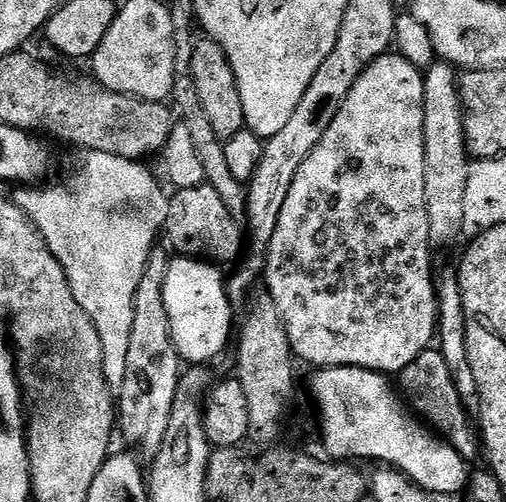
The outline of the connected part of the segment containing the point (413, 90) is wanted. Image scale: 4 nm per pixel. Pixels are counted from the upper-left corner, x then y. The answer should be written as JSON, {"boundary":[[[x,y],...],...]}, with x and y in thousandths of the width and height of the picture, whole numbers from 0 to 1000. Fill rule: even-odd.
{"boundary":[[[765,106],[755,110],[696,169],[696,185],[672,209],[672,225],[664,225],[664,241],[648,249],[648,265],[609,305],[609,321],[593,329],[593,345],[585,345],[585,361],[577,361],[577,376],[569,376],[569,400],[561,400],[561,416],[553,422],[553,440],[545,448],[545,464],[538,464],[534,498],[526,504],[526,538],[522,542],[524,578],[545,600],[545,616],[553,616],[553,631],[561,639],[561,655],[569,679],[577,687],[583,709],[605,723],[623,723],[623,733],[640,731],[717,731],[729,739],[785,743],[796,739],[806,725],[822,719],[834,699],[844,697],[860,681],[866,649],[866,602],[858,590],[858,540],[850,532],[850,458],[846,456],[846,416],[838,400],[838,161],[836,143],[814,129],[796,110]]]}

